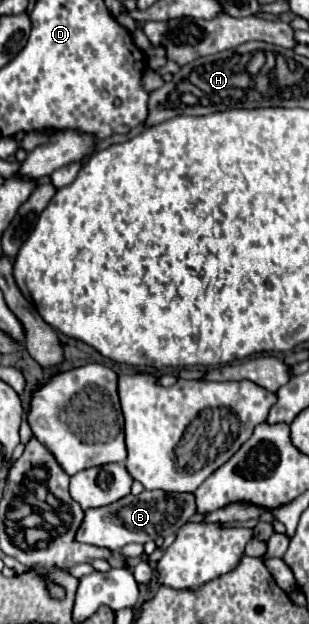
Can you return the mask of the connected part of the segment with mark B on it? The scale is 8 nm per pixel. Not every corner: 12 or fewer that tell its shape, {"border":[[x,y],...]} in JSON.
{"border":[[142,491],[86,509],[76,541],[120,551],[176,533],[192,493]]}

